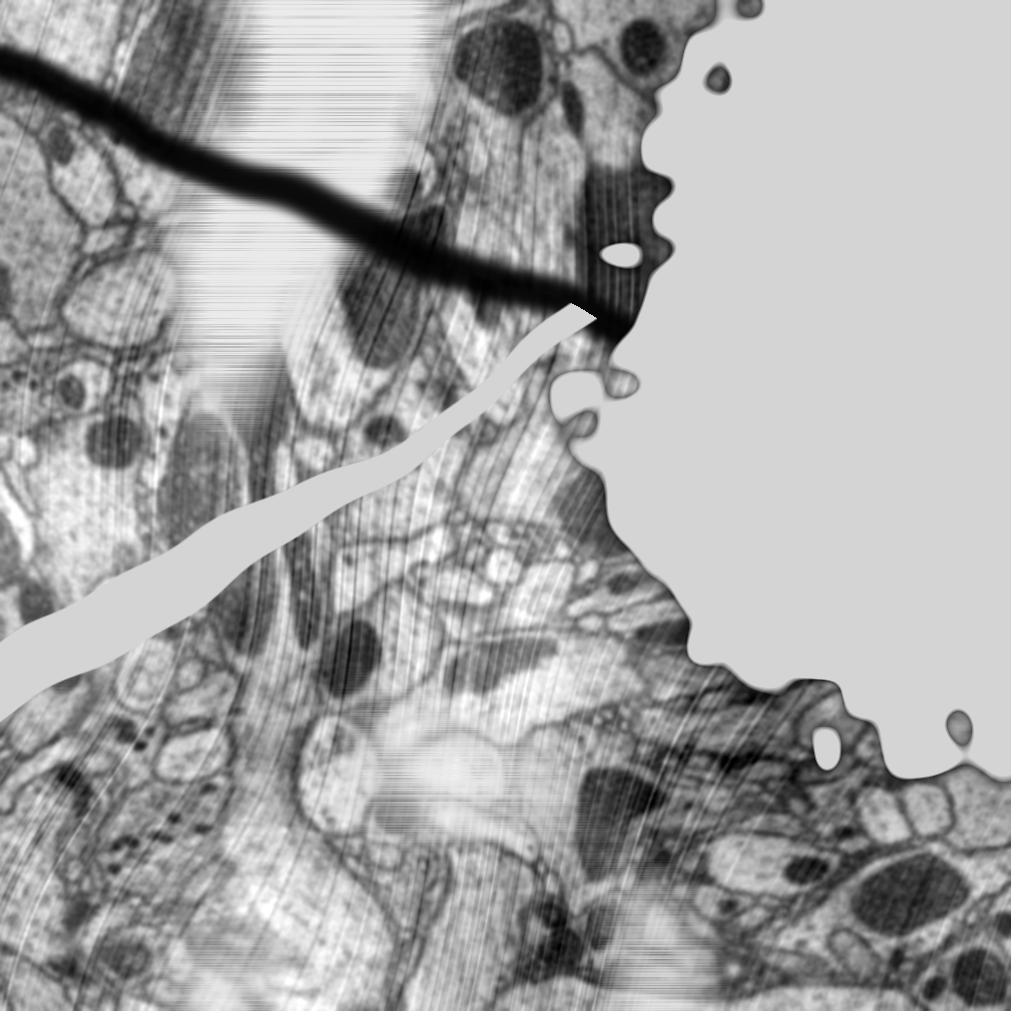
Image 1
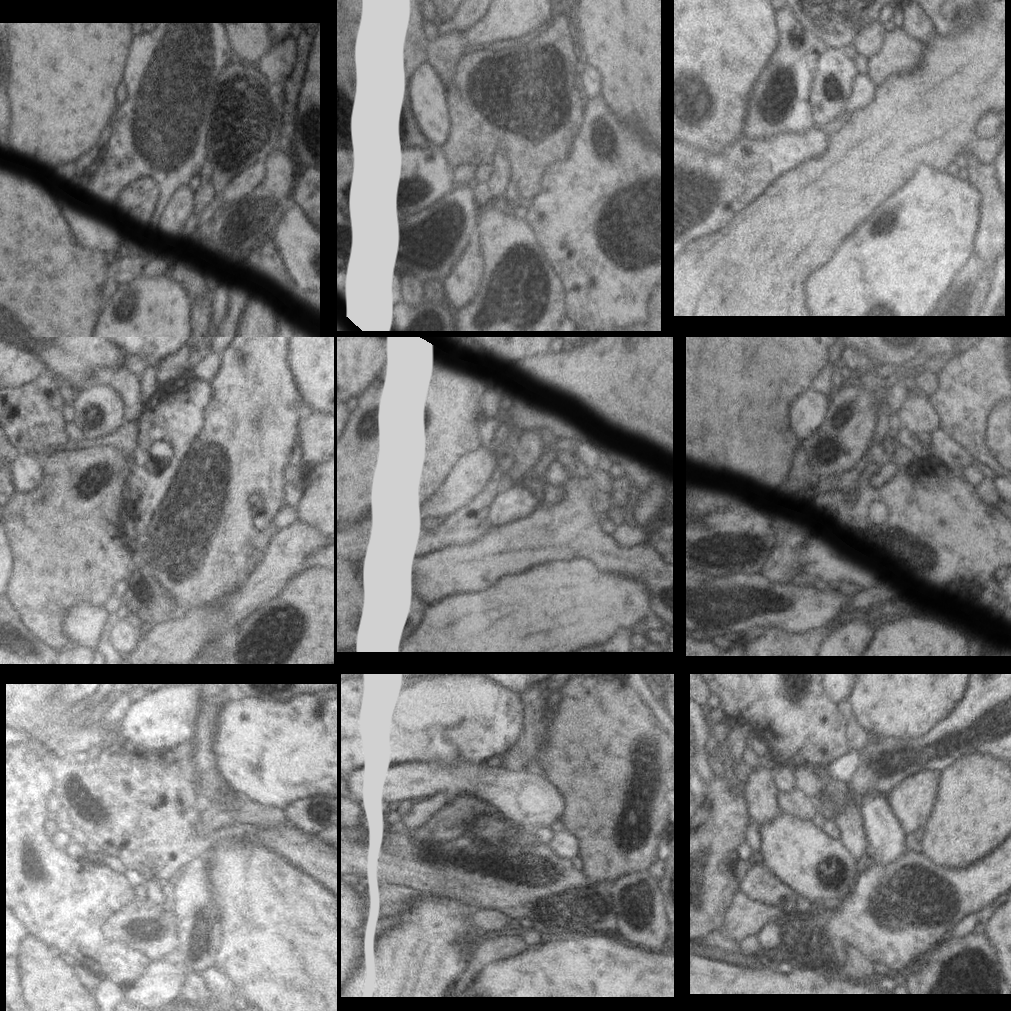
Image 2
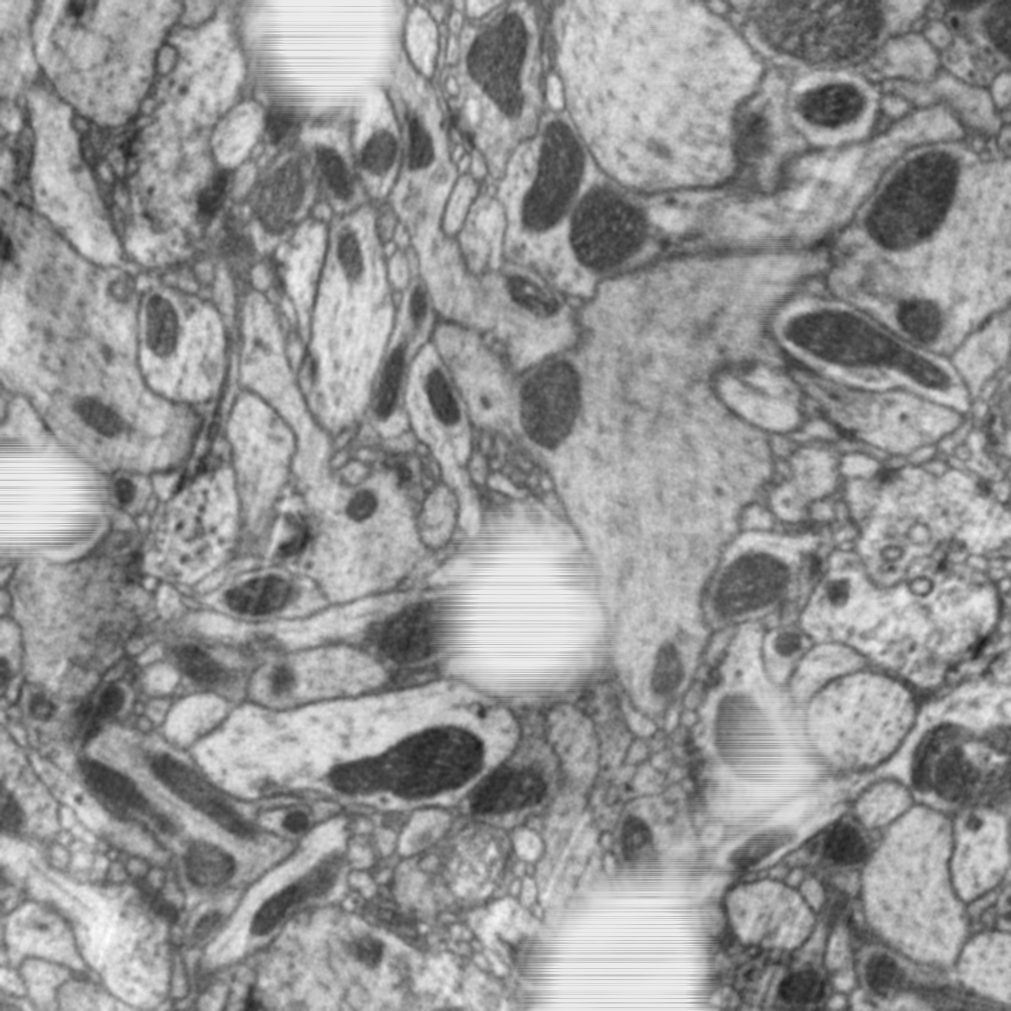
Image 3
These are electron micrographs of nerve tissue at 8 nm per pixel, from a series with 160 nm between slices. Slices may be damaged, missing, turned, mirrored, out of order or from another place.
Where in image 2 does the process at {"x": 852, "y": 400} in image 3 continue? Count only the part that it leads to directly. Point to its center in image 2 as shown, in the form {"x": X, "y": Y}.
{"x": 918, "y": 415}

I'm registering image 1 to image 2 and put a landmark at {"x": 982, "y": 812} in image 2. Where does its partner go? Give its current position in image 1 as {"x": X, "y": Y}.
{"x": 993, "y": 818}

